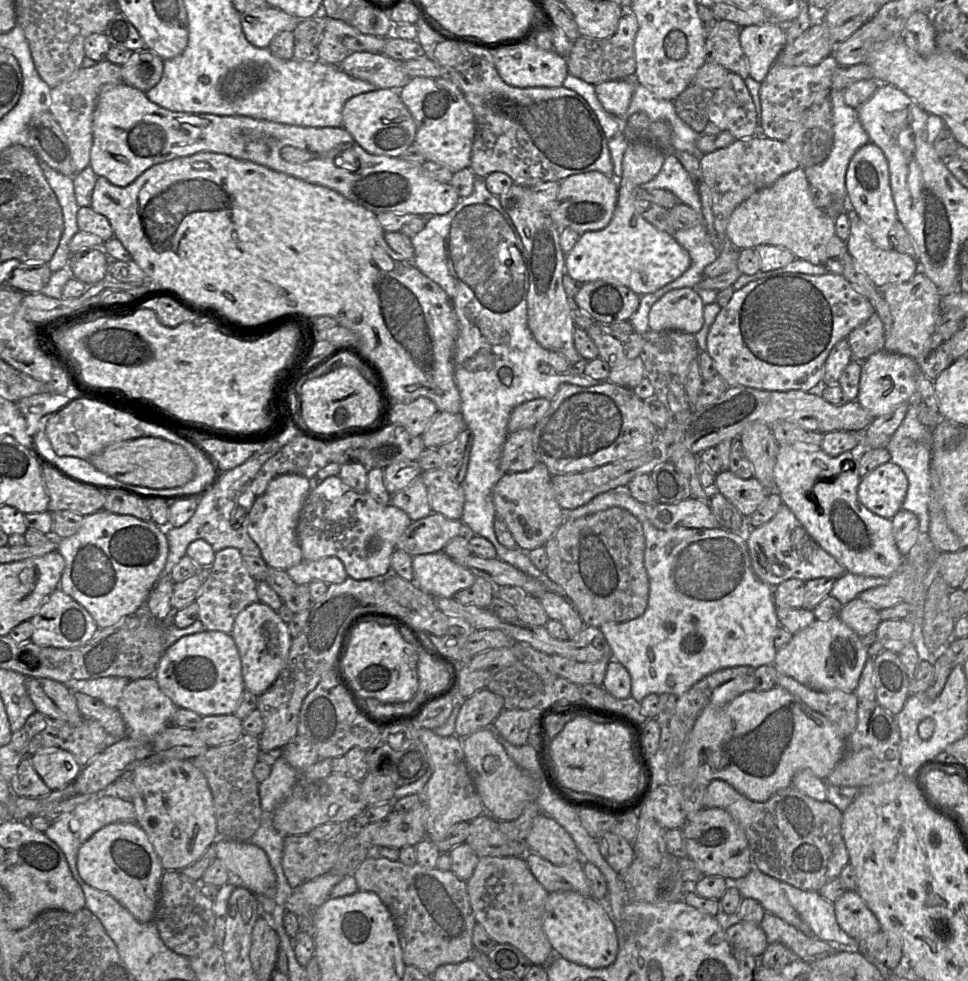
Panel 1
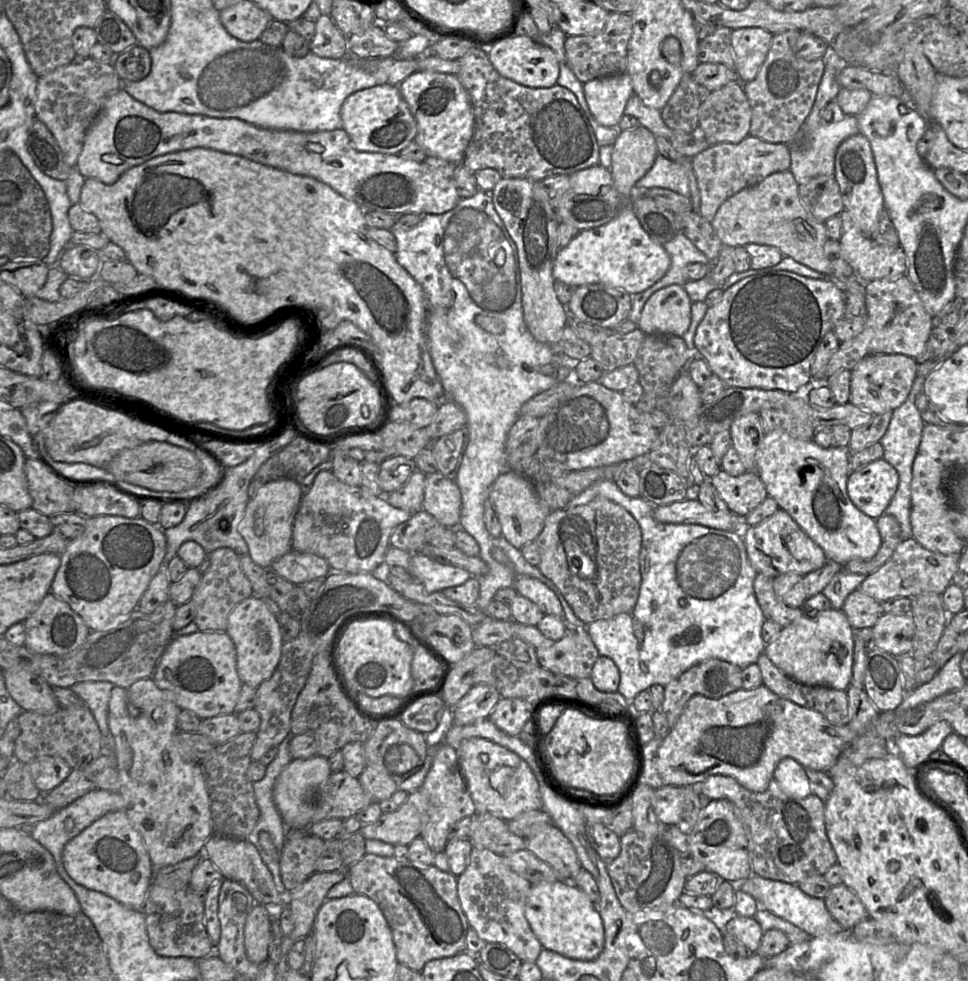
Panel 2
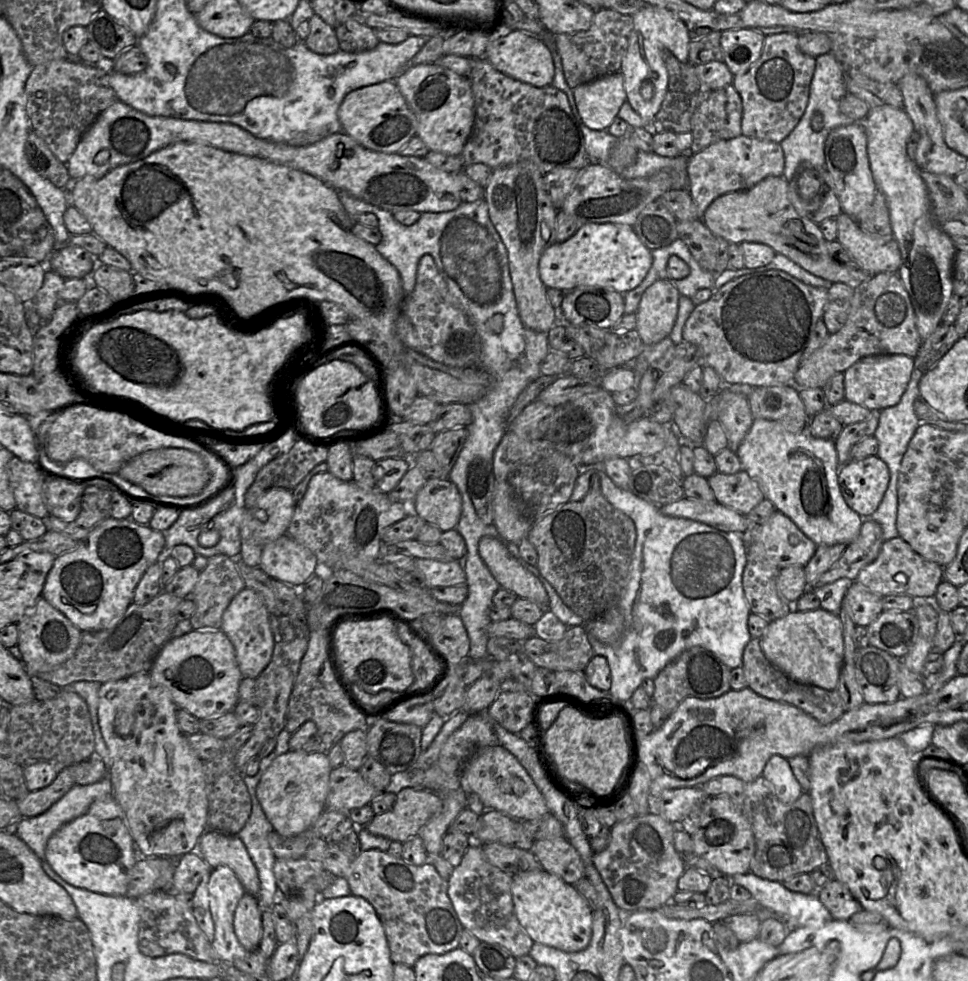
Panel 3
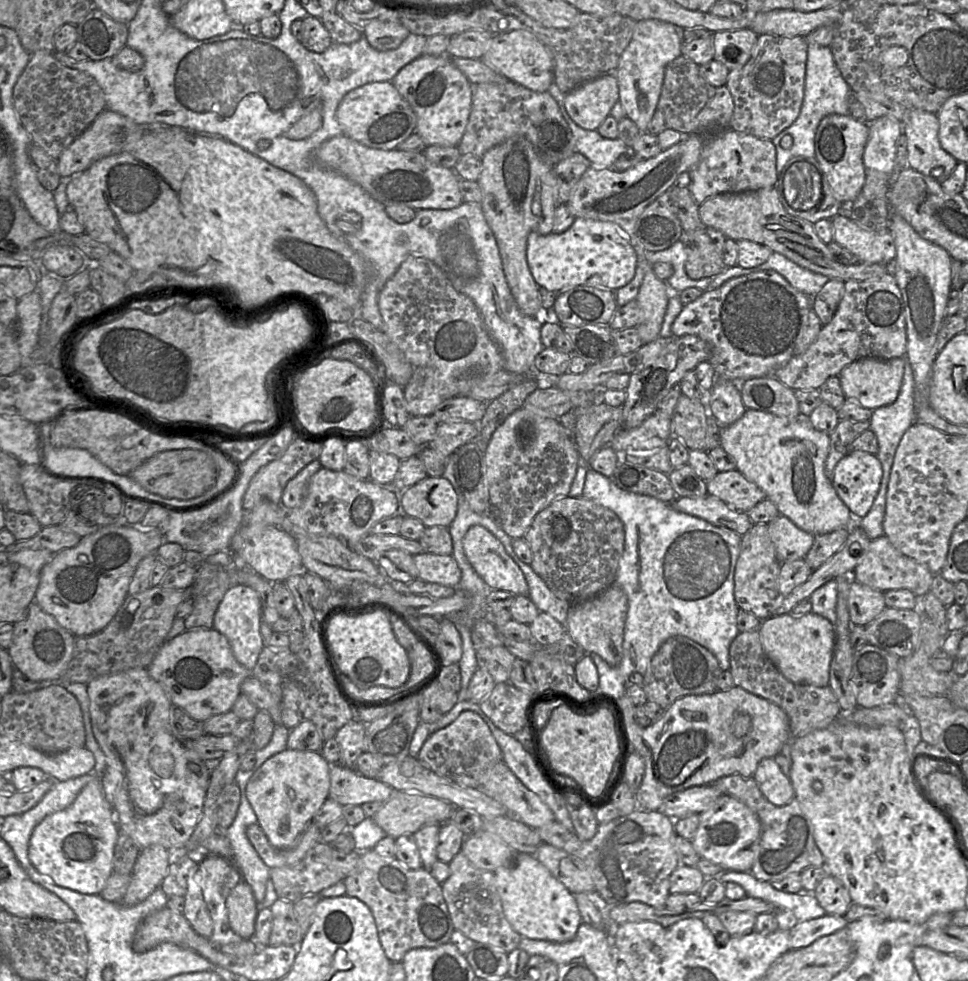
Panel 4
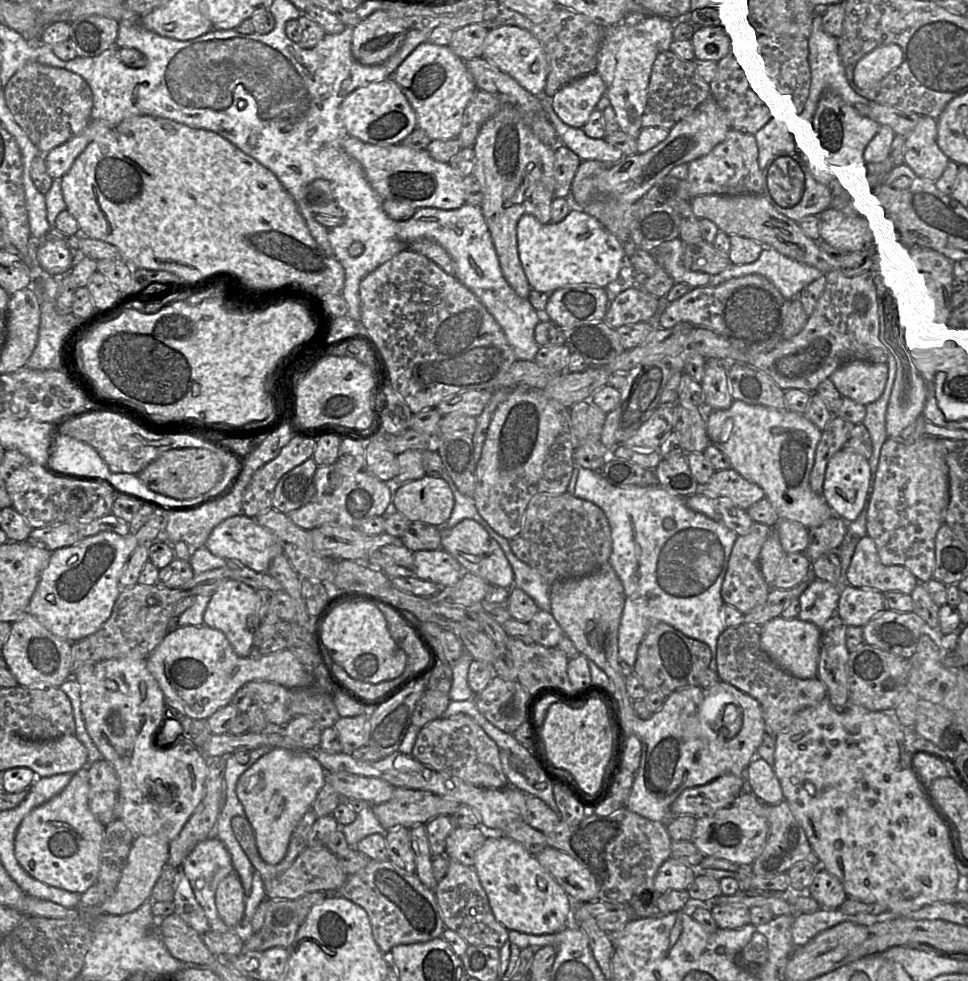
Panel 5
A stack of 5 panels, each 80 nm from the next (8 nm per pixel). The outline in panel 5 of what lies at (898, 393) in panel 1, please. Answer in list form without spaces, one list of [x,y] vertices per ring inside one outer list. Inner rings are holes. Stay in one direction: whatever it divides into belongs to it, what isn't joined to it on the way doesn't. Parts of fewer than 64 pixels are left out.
[[[864,360],[850,361],[837,369],[830,377],[843,397],[868,405],[883,393],[888,366]]]

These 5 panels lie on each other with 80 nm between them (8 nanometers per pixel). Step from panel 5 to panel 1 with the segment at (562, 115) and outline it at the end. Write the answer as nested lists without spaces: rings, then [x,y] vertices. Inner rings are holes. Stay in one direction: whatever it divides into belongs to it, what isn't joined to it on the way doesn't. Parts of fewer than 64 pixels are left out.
[[[625,78],[611,80],[595,85],[597,98],[604,109],[621,118],[627,112],[634,93],[634,80]]]

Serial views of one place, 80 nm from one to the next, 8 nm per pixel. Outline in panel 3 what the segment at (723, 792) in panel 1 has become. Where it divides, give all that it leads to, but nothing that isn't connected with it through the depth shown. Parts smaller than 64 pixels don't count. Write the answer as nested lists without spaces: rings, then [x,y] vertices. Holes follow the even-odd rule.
[[[719,776],[702,786],[693,787],[701,787],[709,797],[727,796],[750,822],[755,839],[755,852],[750,864],[750,872],[758,877],[783,882],[798,874],[811,873],[828,863],[828,856],[819,835],[812,800],[808,793],[803,793],[793,803],[782,803],[775,795],[772,784],[762,776],[752,782],[745,782],[734,776]]]

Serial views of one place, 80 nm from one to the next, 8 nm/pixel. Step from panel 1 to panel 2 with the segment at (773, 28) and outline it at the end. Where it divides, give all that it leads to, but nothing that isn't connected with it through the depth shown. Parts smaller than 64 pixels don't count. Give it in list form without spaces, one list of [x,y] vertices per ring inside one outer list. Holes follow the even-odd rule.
[[[760,27],[732,30],[731,45],[735,59],[735,72],[744,82],[758,74],[771,46],[773,34]]]

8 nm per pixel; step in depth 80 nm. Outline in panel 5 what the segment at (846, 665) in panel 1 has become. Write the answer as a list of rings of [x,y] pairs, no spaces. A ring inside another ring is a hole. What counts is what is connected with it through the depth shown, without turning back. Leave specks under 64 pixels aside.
[[[776,617],[761,625],[761,646],[783,670],[800,679],[816,678],[821,643],[821,629],[798,618]]]

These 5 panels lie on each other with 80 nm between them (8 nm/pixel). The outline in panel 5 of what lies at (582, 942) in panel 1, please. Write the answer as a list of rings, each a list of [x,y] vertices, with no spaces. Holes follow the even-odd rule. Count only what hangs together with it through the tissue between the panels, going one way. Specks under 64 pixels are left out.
[[[489,834],[475,855],[473,868],[487,895],[494,917],[509,931],[551,935],[570,925],[575,903],[537,857],[520,843],[502,834]]]

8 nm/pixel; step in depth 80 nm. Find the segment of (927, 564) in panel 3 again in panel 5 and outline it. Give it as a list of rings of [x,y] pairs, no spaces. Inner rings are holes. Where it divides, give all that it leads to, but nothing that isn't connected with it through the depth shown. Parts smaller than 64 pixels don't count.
[[[865,535],[858,542],[846,572],[847,584],[883,592],[901,591],[911,594],[919,580],[903,565],[884,565],[874,540]]]

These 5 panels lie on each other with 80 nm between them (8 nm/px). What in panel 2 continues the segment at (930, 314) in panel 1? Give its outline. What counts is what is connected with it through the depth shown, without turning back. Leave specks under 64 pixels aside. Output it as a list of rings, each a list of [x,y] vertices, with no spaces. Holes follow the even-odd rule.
[[[909,278],[877,279],[865,285],[867,319],[863,331],[841,342],[825,369],[828,379],[840,370],[852,370],[861,360],[873,354],[904,354],[913,359],[922,355],[931,331],[933,317],[926,311]]]

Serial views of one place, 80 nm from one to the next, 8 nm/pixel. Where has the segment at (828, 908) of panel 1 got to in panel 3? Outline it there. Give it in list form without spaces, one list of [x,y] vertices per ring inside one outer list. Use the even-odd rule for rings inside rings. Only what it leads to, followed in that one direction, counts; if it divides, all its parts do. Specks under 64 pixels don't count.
[[[752,872],[736,874],[728,878],[731,884],[740,885],[747,889],[760,907],[773,911],[779,917],[788,918],[797,926],[821,926],[833,919],[817,894],[803,894],[791,891],[782,882],[764,879]]]

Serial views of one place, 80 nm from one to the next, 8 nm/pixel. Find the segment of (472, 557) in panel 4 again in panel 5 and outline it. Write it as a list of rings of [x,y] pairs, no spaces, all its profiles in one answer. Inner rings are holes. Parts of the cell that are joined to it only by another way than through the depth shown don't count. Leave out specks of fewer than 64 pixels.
[[[465,519],[452,528],[441,528],[441,549],[452,555],[468,573],[480,577],[490,586],[511,589],[514,585],[512,567],[500,545],[477,522]]]

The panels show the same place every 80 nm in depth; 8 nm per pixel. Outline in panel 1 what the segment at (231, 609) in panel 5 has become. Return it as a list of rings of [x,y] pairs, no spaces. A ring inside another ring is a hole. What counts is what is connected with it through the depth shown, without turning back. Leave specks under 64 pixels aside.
[[[258,601],[237,615],[230,634],[239,651],[245,688],[260,696],[276,681],[286,665],[293,639],[288,623],[280,618],[277,611]]]

